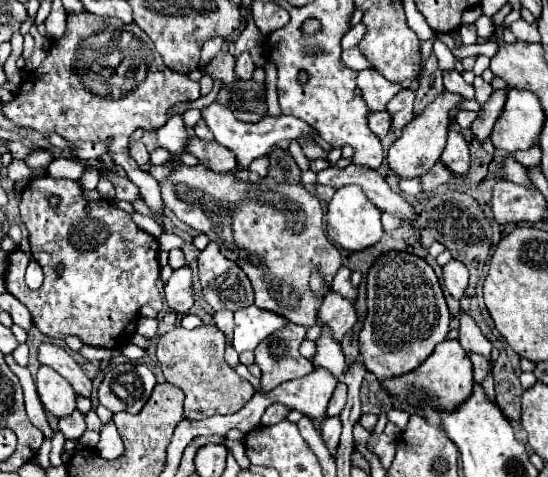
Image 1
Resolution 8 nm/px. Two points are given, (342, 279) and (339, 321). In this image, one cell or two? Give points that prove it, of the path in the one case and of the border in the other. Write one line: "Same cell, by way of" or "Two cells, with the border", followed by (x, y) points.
Two cells, with the border (332, 290), (335, 290), (335, 292), (339, 292), (339, 294), (342, 294), (343, 296), (346, 296), (347, 298), (353, 299), (355, 301)

